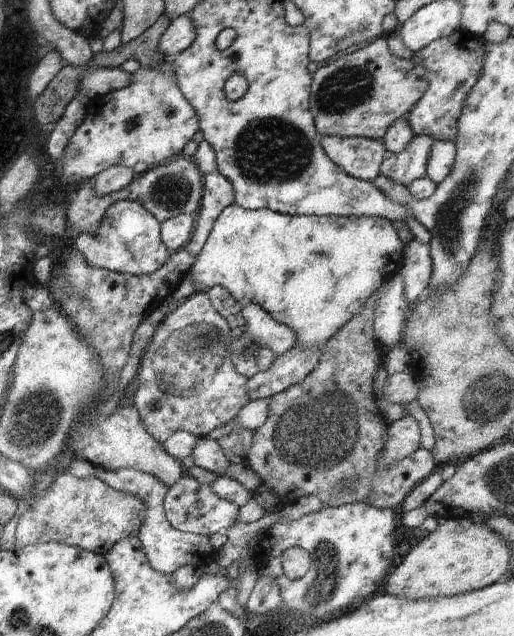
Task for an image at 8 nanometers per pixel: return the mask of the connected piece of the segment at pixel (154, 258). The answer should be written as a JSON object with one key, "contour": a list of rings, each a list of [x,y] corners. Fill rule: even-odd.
{"contour":[[[130,200],[113,202],[112,206],[106,209],[98,226],[98,234],[84,232],[75,239],[74,248],[84,254],[90,266],[136,276],[160,270],[172,253],[162,242],[160,223],[142,204]]]}

